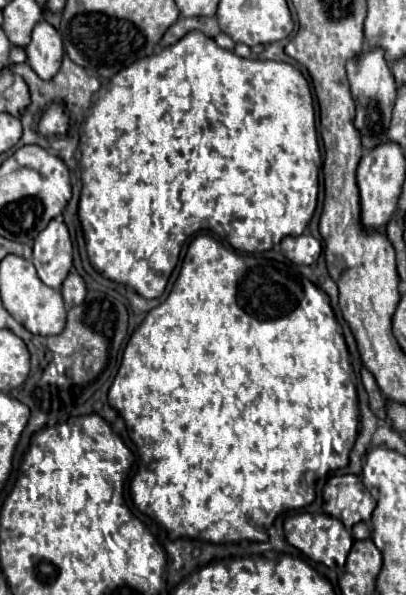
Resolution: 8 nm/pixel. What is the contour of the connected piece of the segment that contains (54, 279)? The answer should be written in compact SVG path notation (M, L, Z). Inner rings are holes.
M51 219L33 243L33 265L39 279L49 287L59 289L73 267L71 253L71 237L65 223L61 219Z

